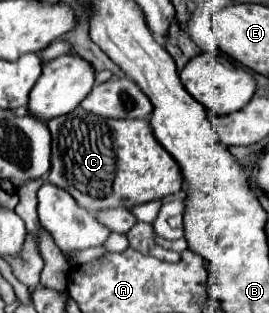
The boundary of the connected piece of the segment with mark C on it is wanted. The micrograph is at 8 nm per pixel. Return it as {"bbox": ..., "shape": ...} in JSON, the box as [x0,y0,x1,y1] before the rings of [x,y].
{"bbox":[48,107,182,213],"shape":[[[82,107],[74,109],[64,117],[56,117],[48,121],[48,129],[52,133],[52,169],[48,173],[48,181],[64,191],[68,191],[76,203],[92,213],[114,209],[126,203],[128,209],[154,201],[178,195],[182,191],[182,173],[174,157],[158,143],[152,133],[148,119],[102,119],[92,113],[84,113]]]}

